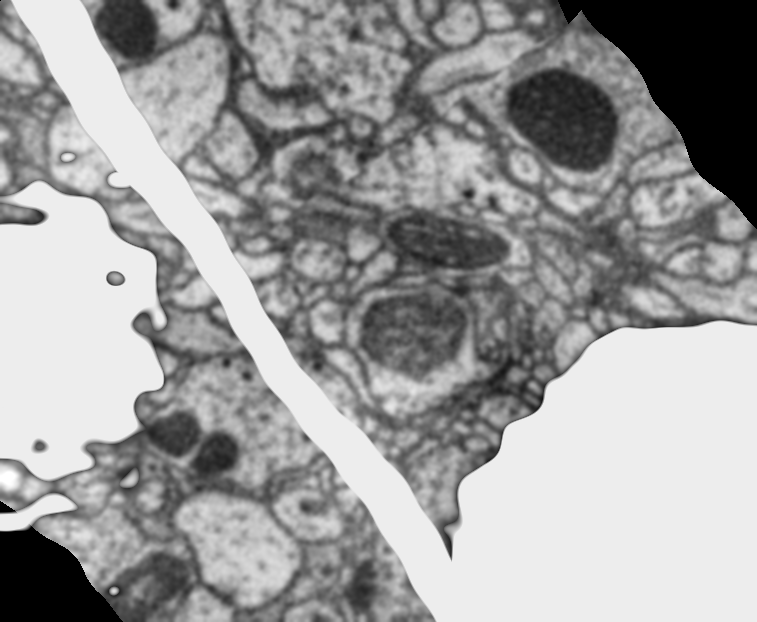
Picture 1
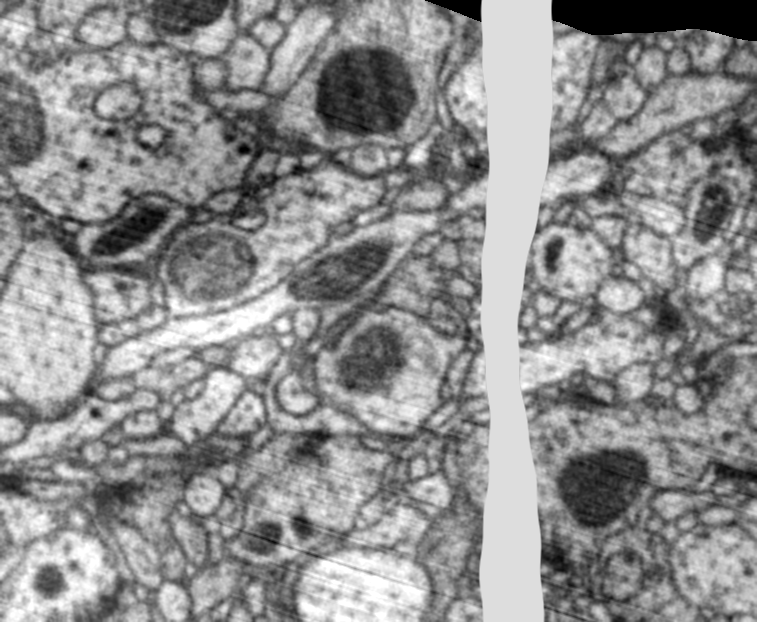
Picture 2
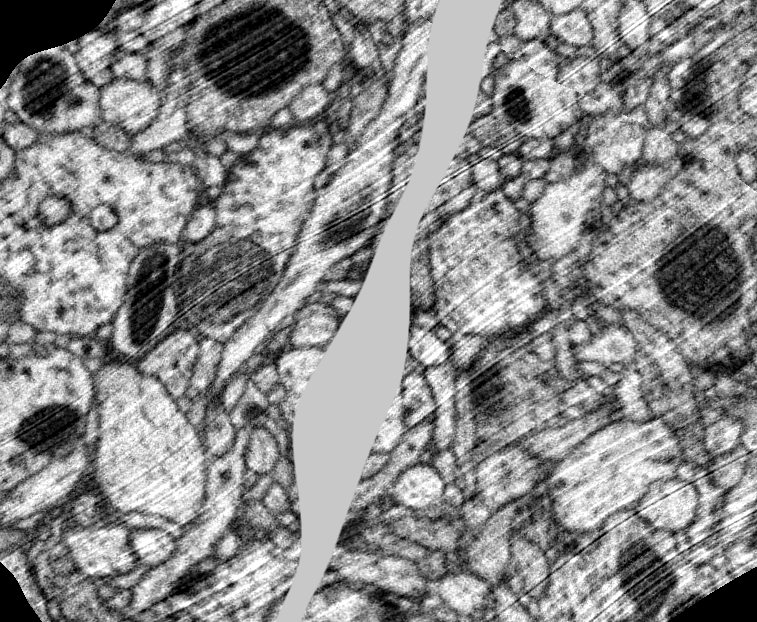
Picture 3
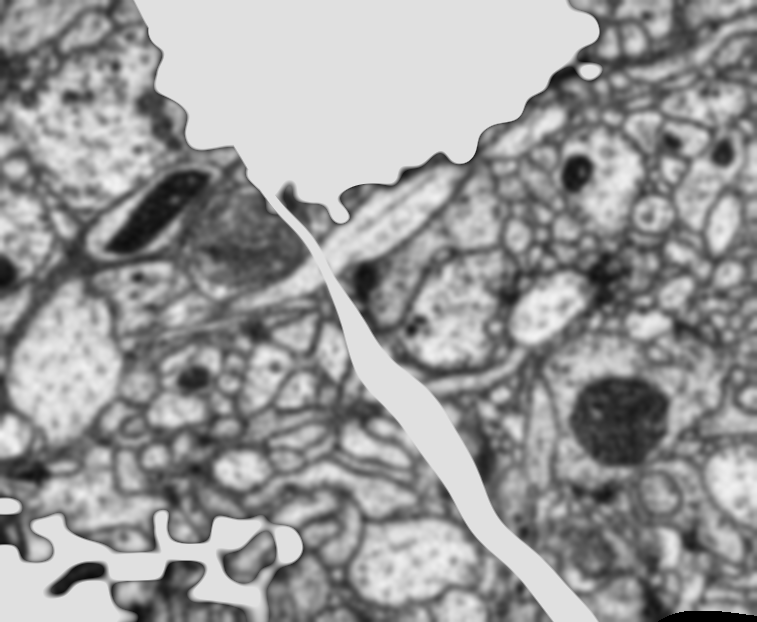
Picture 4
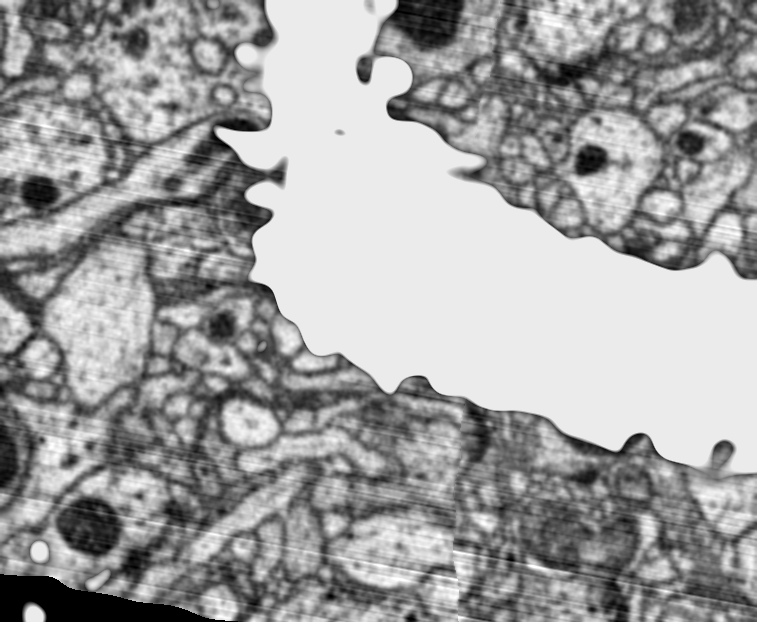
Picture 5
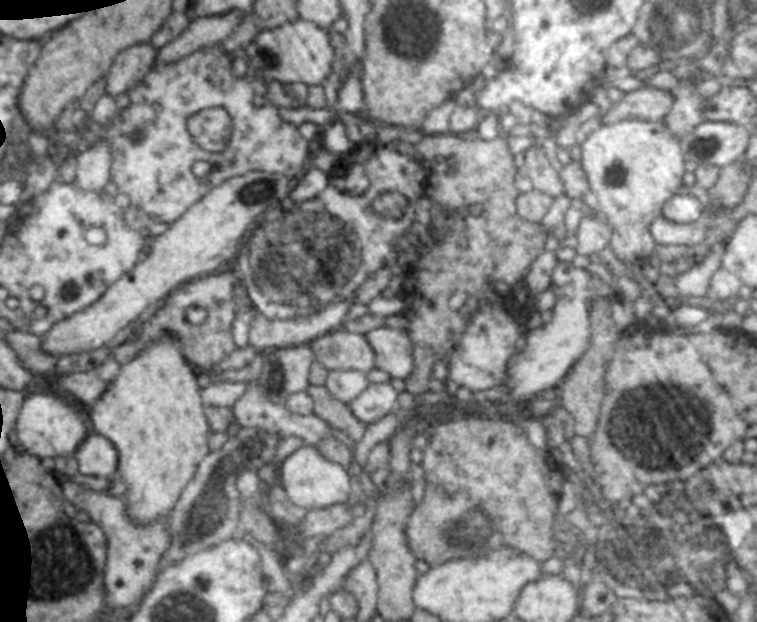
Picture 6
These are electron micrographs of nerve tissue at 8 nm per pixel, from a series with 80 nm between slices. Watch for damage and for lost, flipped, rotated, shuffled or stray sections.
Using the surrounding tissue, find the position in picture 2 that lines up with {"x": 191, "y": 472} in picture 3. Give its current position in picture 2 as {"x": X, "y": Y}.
{"x": 67, "y": 393}

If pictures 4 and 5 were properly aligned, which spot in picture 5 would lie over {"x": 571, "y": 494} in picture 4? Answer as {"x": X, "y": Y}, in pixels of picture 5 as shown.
{"x": 551, "y": 478}

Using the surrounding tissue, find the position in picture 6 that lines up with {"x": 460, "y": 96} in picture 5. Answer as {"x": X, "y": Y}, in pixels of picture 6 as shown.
{"x": 465, "y": 119}

